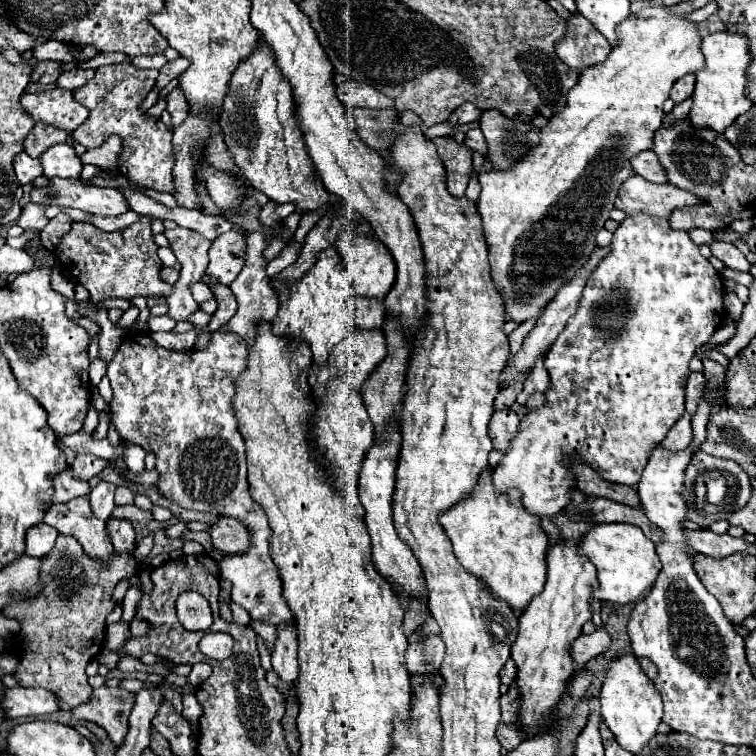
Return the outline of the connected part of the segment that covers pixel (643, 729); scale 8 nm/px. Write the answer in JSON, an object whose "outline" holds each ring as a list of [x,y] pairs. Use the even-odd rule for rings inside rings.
{"outline":[[[624,653],[610,663],[600,691],[600,707],[602,719],[614,733],[616,741],[634,755],[656,735],[662,721],[662,697],[632,653]]]}

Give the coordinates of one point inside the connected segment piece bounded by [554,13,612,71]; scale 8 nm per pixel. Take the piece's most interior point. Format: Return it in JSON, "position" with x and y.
{"position":[581,46]}

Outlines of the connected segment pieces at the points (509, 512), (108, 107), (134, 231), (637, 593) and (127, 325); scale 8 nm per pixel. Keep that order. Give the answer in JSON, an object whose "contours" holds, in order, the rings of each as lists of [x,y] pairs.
{"contours":[[[[490,467],[484,469],[480,473],[480,479],[478,479],[476,487],[468,495],[468,499],[458,501],[454,507],[450,507],[446,513],[442,513],[442,517],[438,521],[440,521],[442,529],[446,529],[444,533],[452,541],[454,553],[456,553],[458,561],[462,563],[462,567],[466,567],[466,571],[478,575],[492,589],[492,593],[496,597],[504,599],[512,609],[522,611],[530,603],[530,599],[544,589],[548,537],[546,537],[546,533],[540,527],[540,517],[530,515],[522,507],[522,493],[516,491],[516,489],[500,493],[492,485],[492,477],[490,475],[492,475],[492,469]]],[[[126,61],[98,67],[96,75],[86,85],[72,91],[74,99],[90,111],[88,119],[72,133],[72,137],[86,149],[100,147],[110,135],[122,137],[118,171],[140,189],[152,189],[158,193],[176,193],[172,179],[172,167],[174,167],[174,155],[170,143],[172,131],[160,119],[148,117],[140,109],[140,103],[154,87],[156,77],[158,77],[156,69],[136,69]]],[[[142,217],[130,227],[114,233],[98,231],[88,223],[72,223],[72,229],[60,239],[54,250],[58,261],[74,273],[74,279],[84,285],[94,301],[122,297],[132,299],[136,295],[170,295],[172,285],[160,279],[162,263],[158,259],[158,245],[154,243],[154,235],[150,231],[152,217]]],[[[630,523],[594,525],[594,529],[588,529],[578,541],[578,551],[588,557],[598,571],[598,587],[592,589],[592,597],[610,603],[624,605],[628,601],[638,601],[654,585],[662,567],[654,543],[640,531],[640,527]]],[[[130,307],[128,311],[124,311],[124,313],[122,313],[122,317],[120,317],[120,321],[116,323],[116,327],[120,327],[120,329],[126,329],[126,331],[130,331],[130,329],[132,329],[132,327],[136,325],[138,313],[140,313],[140,309],[138,309],[138,307]]]]}

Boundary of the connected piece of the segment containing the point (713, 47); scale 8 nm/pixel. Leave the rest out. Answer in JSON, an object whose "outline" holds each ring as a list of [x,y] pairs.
{"outline":[[[728,31],[712,33],[702,39],[702,53],[706,57],[706,67],[696,73],[696,89],[692,93],[692,109],[688,113],[688,121],[694,127],[708,127],[716,133],[724,133],[724,129],[734,123],[734,119],[746,113],[752,103],[746,99],[746,67],[750,65],[750,51],[746,47],[746,39],[740,35],[730,35]]]}

